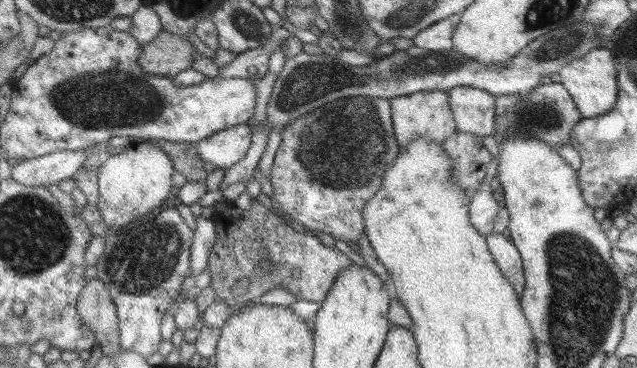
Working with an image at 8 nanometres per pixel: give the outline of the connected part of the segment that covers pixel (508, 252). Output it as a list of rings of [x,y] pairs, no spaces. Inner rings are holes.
[[[491,232],[484,237],[487,249],[497,269],[511,282],[515,293],[519,296],[524,289],[525,279],[521,269],[520,255],[516,247],[505,234]]]

